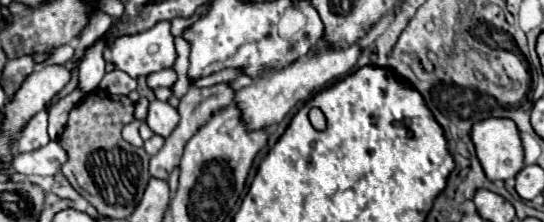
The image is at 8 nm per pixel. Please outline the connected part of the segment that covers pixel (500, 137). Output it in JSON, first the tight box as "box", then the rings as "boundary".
{"box":[472,119,524,181],"boundary":[[[484,119],[472,127],[476,155],[490,181],[516,177],[524,167],[524,153],[518,127],[512,119]]]}

